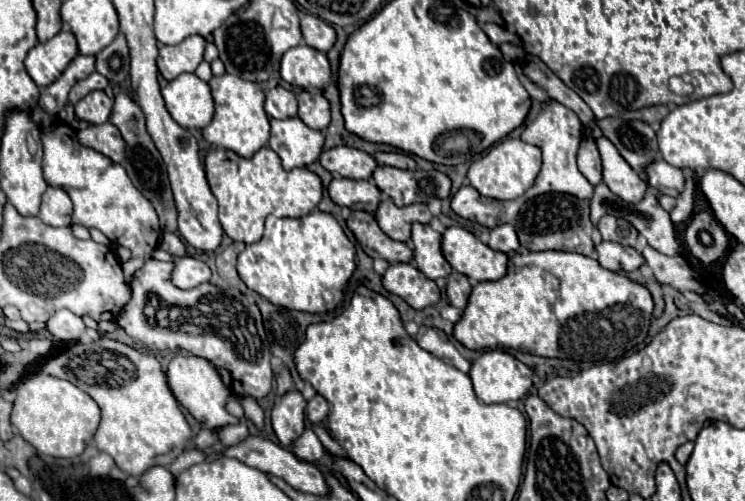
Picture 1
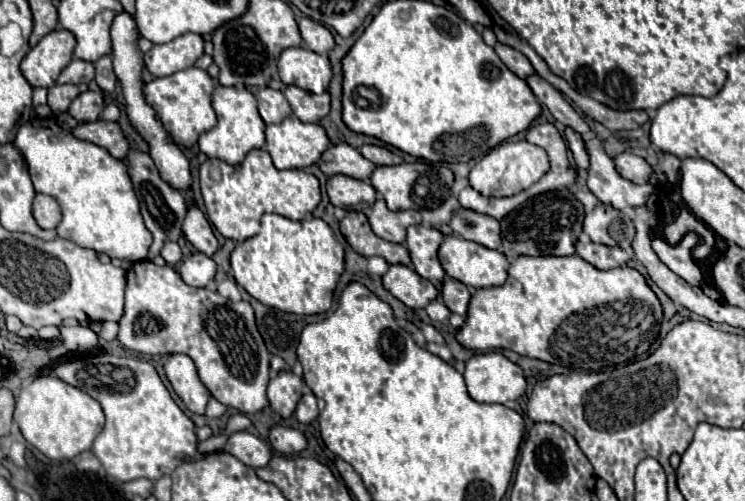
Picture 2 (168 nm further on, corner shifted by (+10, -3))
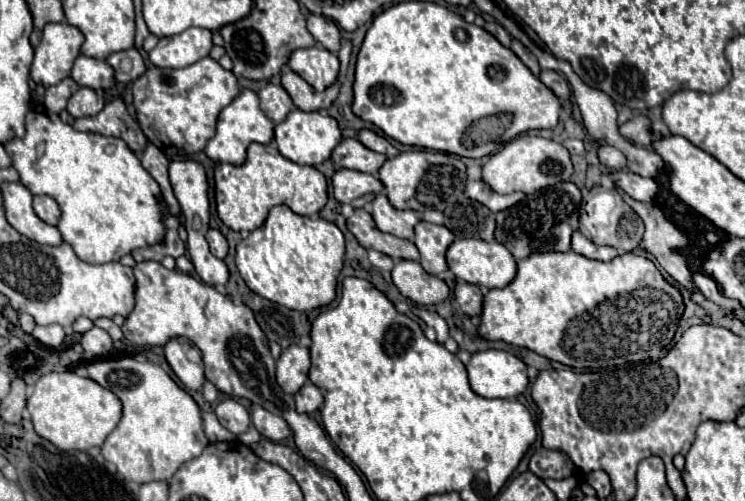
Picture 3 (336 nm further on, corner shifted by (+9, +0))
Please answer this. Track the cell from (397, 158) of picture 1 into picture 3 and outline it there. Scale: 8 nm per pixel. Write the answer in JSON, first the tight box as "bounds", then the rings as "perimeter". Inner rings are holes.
{"bounds":[359,129,399,157],"perimeter":[[[361,129],[361,131],[359,131],[359,141],[361,141],[365,147],[369,147],[371,151],[383,153],[383,155],[387,155],[387,157],[393,157],[393,155],[399,153],[383,135],[379,135],[379,133],[371,131],[371,129]]]}

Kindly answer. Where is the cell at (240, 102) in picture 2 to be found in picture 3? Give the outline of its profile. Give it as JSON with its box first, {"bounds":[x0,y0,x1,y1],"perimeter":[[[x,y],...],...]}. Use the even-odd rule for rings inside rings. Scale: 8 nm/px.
{"bounds":[205,89,275,165],"perimeter":[[[243,89],[239,93],[237,99],[233,99],[221,113],[217,119],[217,131],[215,137],[209,139],[207,147],[205,147],[205,155],[217,163],[233,163],[233,165],[241,165],[245,161],[247,155],[247,147],[249,143],[257,141],[257,143],[271,143],[273,141],[273,129],[275,123],[261,111],[259,107],[259,97],[255,91],[251,89]]]}

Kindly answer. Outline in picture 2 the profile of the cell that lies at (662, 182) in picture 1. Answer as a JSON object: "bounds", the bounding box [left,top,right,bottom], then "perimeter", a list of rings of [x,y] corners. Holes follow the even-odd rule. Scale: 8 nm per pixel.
{"bounds":[614,152,654,184],"perimeter":[[[624,152],[624,154],[614,156],[614,162],[616,162],[618,174],[634,184],[648,184],[654,176],[652,166],[644,158],[640,158],[632,152]]]}

